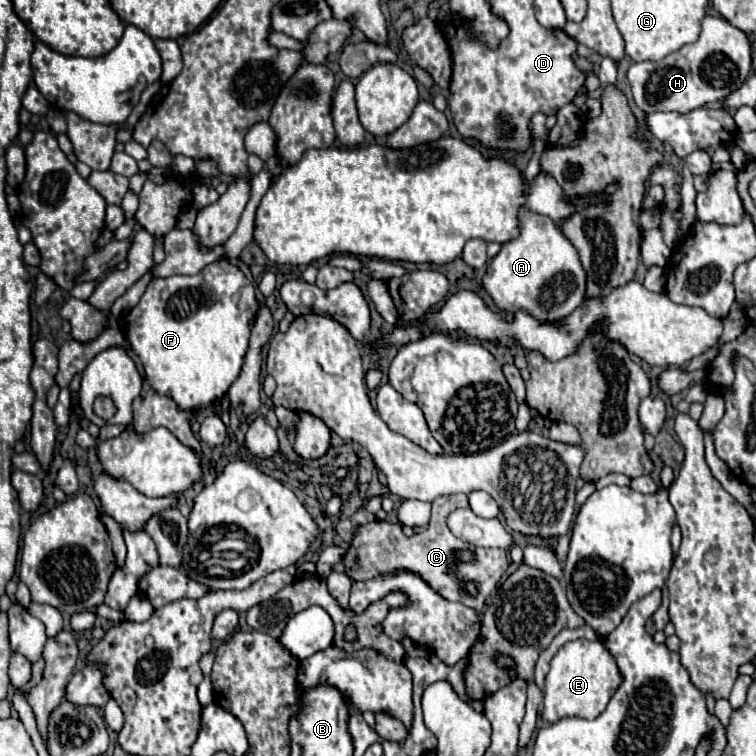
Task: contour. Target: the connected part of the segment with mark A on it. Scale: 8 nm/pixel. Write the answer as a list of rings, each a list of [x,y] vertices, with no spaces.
[[[520,211],[520,235],[502,245],[498,255],[490,259],[482,277],[484,291],[504,313],[526,311],[540,323],[560,323],[584,301],[586,275],[574,245],[552,223],[552,219]]]

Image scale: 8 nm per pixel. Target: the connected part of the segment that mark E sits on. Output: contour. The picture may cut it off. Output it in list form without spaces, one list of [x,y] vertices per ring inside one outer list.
[[[588,639],[568,641],[554,655],[550,671],[546,675],[542,719],[546,723],[556,723],[564,717],[594,719],[606,709],[610,697],[620,687],[620,683],[622,677],[616,667],[616,661],[602,641],[588,641]]]

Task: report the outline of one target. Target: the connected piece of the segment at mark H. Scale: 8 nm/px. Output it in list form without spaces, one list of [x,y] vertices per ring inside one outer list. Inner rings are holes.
[[[706,15],[702,33],[696,43],[684,45],[676,53],[660,61],[634,63],[628,69],[628,81],[636,105],[644,113],[652,111],[680,111],[688,113],[706,103],[722,101],[728,93],[736,91],[752,69],[752,47],[748,35],[732,27],[724,17]]]

